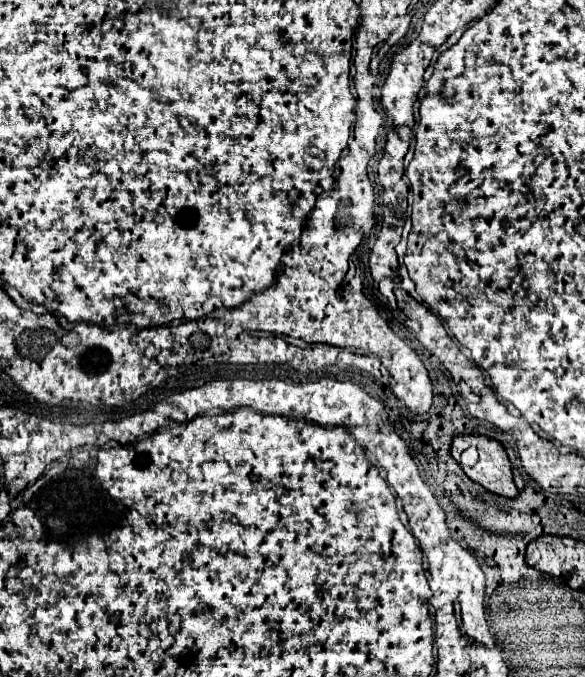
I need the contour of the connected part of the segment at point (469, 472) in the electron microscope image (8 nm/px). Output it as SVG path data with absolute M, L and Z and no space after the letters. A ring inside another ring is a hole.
M456 436L452 442L454 460L460 460L460 454L470 446L478 450L478 462L474 466L464 468L466 476L482 484L492 494L498 494L504 498L516 498L518 488L514 486L510 460L502 444L486 436Z

